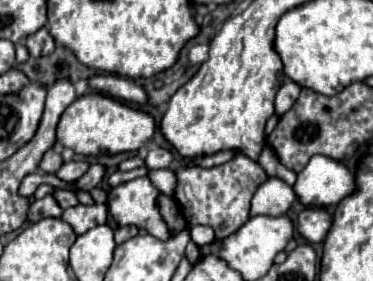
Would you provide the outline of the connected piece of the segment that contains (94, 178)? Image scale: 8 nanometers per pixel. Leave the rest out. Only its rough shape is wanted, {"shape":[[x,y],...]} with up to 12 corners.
{"shape":[[102,165],[90,169],[74,183],[82,191],[94,189],[102,181]]}

